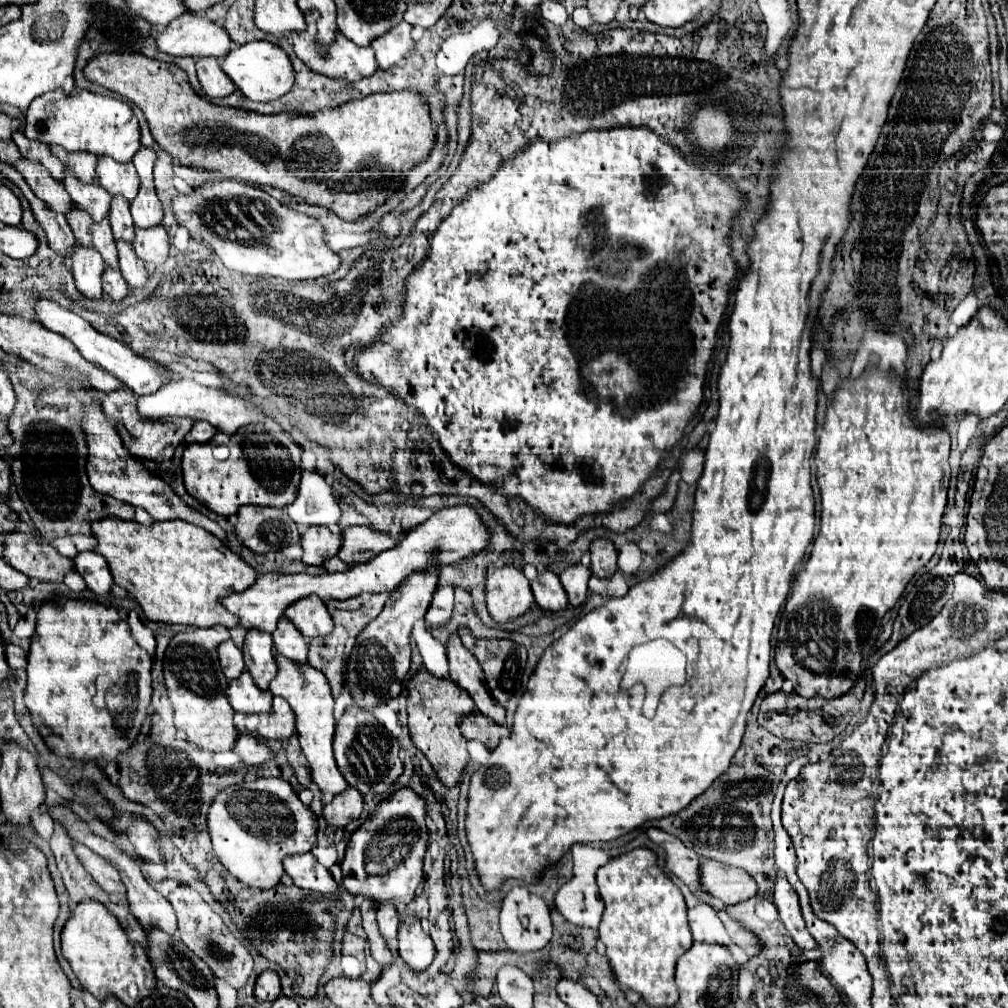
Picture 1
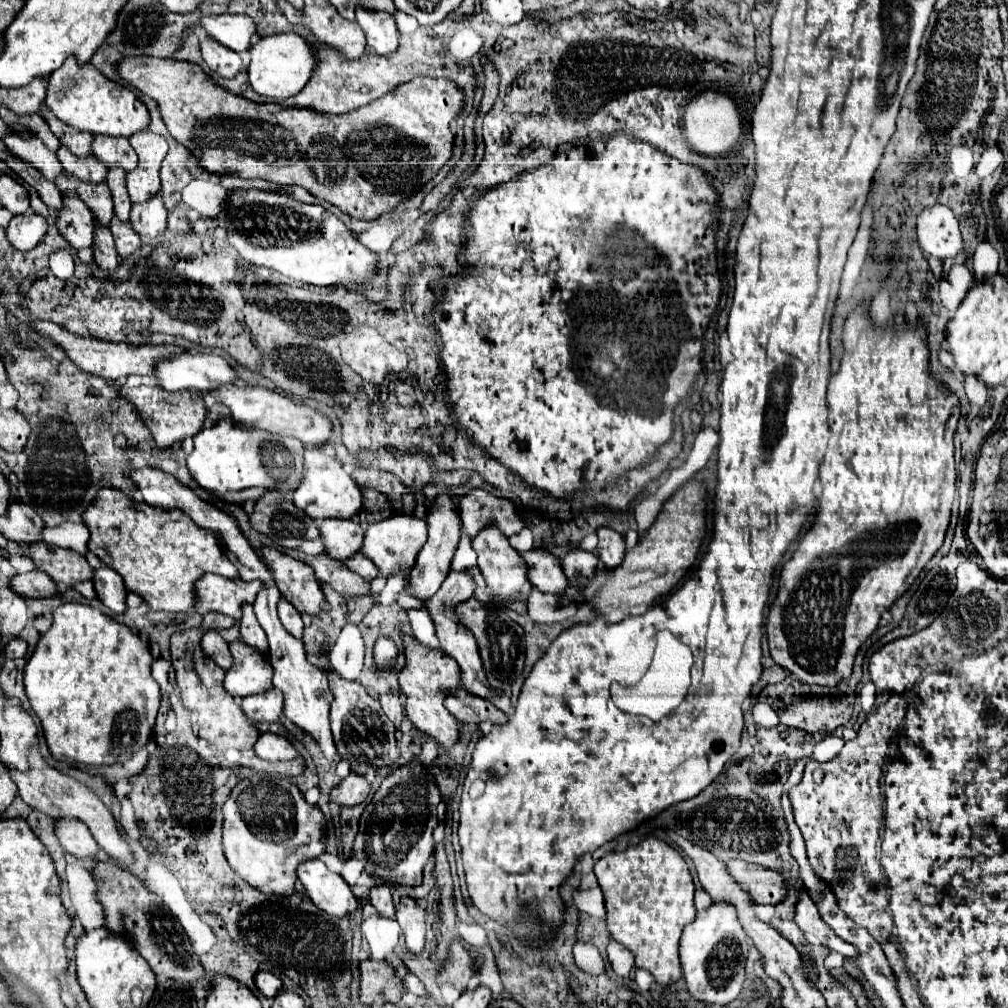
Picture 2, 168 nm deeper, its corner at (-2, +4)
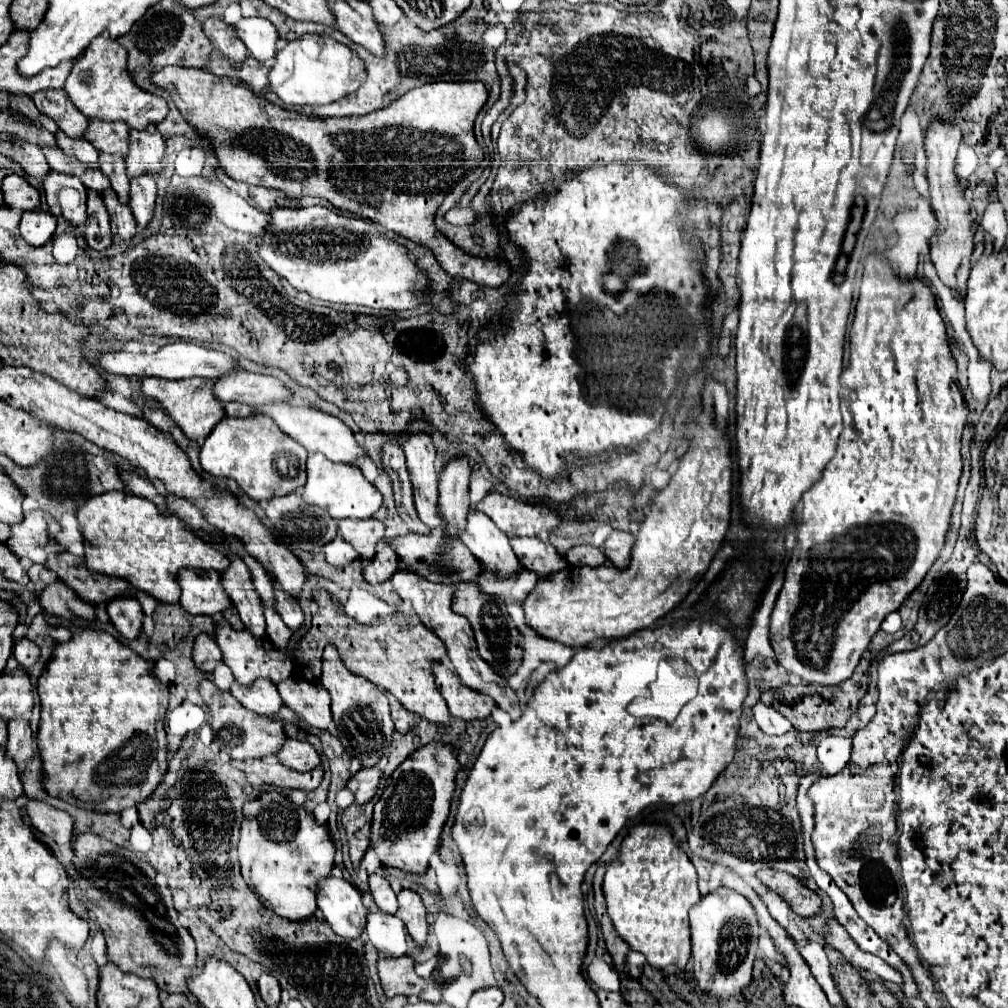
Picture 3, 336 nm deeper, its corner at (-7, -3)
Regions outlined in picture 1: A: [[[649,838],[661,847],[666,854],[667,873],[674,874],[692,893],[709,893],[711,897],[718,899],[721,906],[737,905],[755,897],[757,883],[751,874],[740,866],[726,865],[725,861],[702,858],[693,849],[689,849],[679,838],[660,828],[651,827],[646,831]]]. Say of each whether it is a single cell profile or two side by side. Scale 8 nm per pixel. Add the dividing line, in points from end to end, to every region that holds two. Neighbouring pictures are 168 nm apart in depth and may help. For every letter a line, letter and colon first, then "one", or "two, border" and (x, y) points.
A: two, border (702, 858), (699, 865), (699, 879), (705, 891)

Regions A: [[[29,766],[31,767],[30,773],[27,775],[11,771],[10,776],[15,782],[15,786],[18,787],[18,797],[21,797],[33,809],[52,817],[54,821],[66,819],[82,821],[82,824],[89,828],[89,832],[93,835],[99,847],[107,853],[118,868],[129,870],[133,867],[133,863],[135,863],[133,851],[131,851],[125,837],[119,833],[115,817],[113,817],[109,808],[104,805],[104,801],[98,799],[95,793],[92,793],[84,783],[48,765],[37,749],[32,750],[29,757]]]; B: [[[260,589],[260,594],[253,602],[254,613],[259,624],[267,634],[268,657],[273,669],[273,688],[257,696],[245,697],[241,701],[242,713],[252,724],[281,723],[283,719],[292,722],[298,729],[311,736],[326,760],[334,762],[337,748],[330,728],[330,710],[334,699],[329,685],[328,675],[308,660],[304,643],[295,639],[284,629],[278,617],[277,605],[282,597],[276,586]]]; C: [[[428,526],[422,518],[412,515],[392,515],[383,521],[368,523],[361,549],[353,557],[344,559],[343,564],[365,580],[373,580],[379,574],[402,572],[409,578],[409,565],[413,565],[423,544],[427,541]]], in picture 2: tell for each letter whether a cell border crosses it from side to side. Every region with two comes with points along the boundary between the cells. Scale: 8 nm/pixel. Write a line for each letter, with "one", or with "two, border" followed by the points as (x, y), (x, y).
A: one
B: two, border (273, 688), (277, 688), (284, 697), (283, 715), (285, 718)
C: two, border (358, 552), (366, 556), (373, 563), (378, 574)

